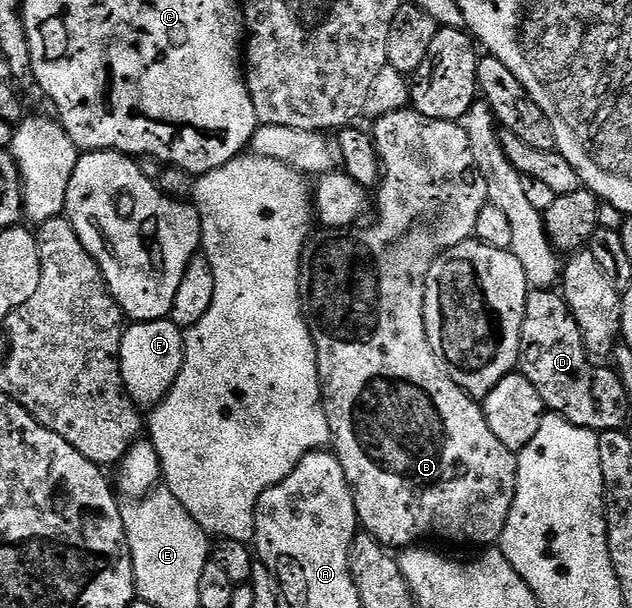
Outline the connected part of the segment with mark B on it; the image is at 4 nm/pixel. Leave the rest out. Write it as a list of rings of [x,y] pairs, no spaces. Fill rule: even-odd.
[[[409,106],[375,117],[373,124],[376,125],[370,128],[370,135],[376,142],[376,154],[382,169],[378,187],[374,192],[374,208],[377,208],[376,221],[366,225],[365,228],[360,228],[361,226],[324,228],[320,233],[317,231],[309,235],[308,243],[300,251],[300,307],[316,351],[320,395],[332,435],[330,444],[346,474],[346,482],[352,488],[359,527],[369,532],[381,544],[392,550],[404,550],[413,542],[423,541],[420,540],[423,536],[441,536],[442,539],[453,540],[456,544],[492,546],[503,534],[512,509],[518,482],[516,465],[518,456],[506,446],[502,446],[502,442],[498,442],[494,430],[490,430],[486,422],[483,407],[455,384],[448,369],[440,363],[426,338],[424,321],[424,287],[430,266],[448,248],[464,244],[475,237],[478,213],[484,204],[489,203],[486,178],[482,178],[474,162],[474,150],[470,150],[470,138],[466,138],[463,123],[455,120],[426,118]]]

